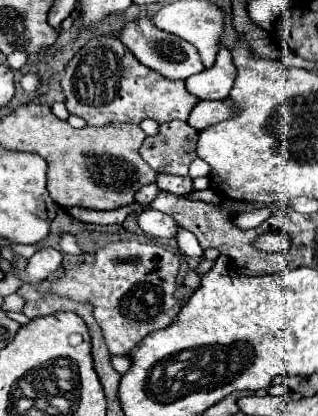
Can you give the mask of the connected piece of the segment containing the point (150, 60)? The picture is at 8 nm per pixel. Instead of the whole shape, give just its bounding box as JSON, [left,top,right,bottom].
[118,18,204,80]

